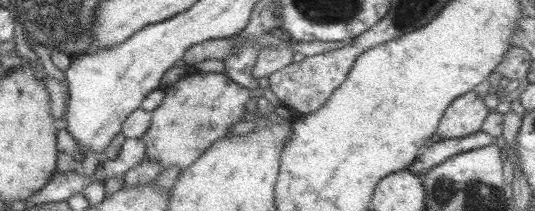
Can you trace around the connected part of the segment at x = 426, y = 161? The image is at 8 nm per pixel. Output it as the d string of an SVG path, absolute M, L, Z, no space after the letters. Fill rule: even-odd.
M477 131L467 136L454 139L439 139L437 142L428 142L427 148L421 152L421 156L407 166L410 173L418 175L442 163L451 156L470 151L474 148L483 148L493 144L494 138L487 133Z

